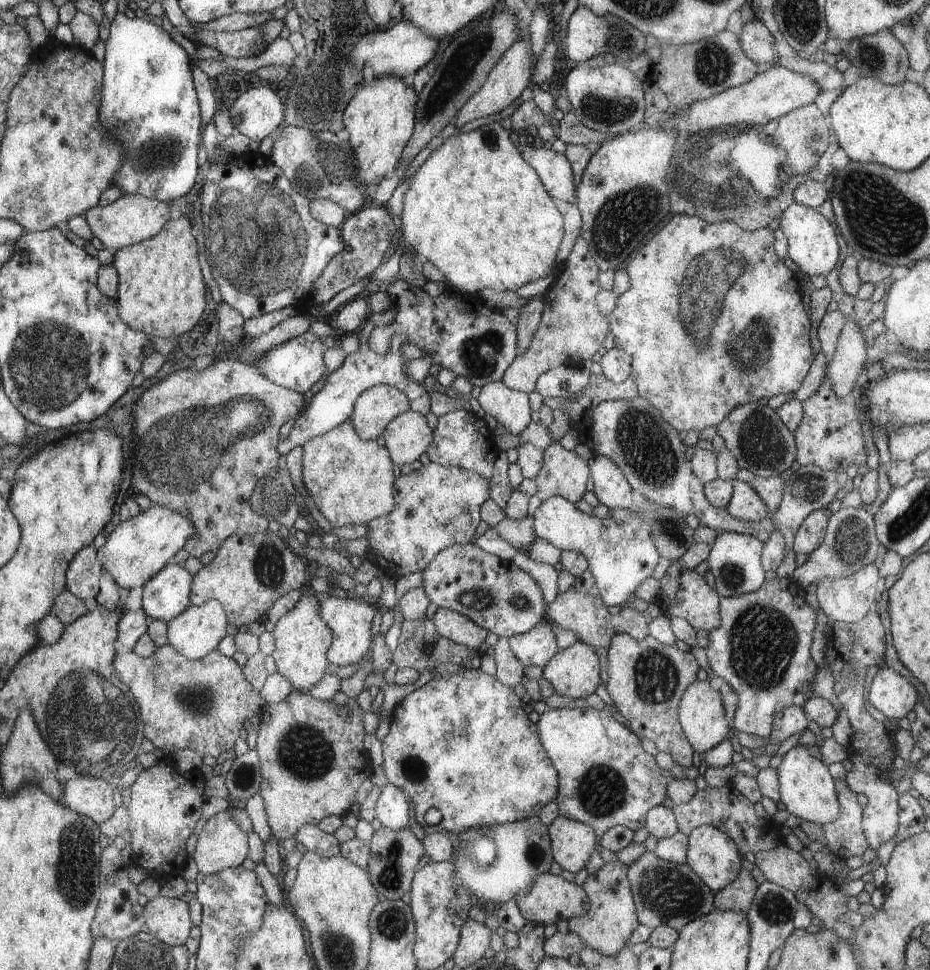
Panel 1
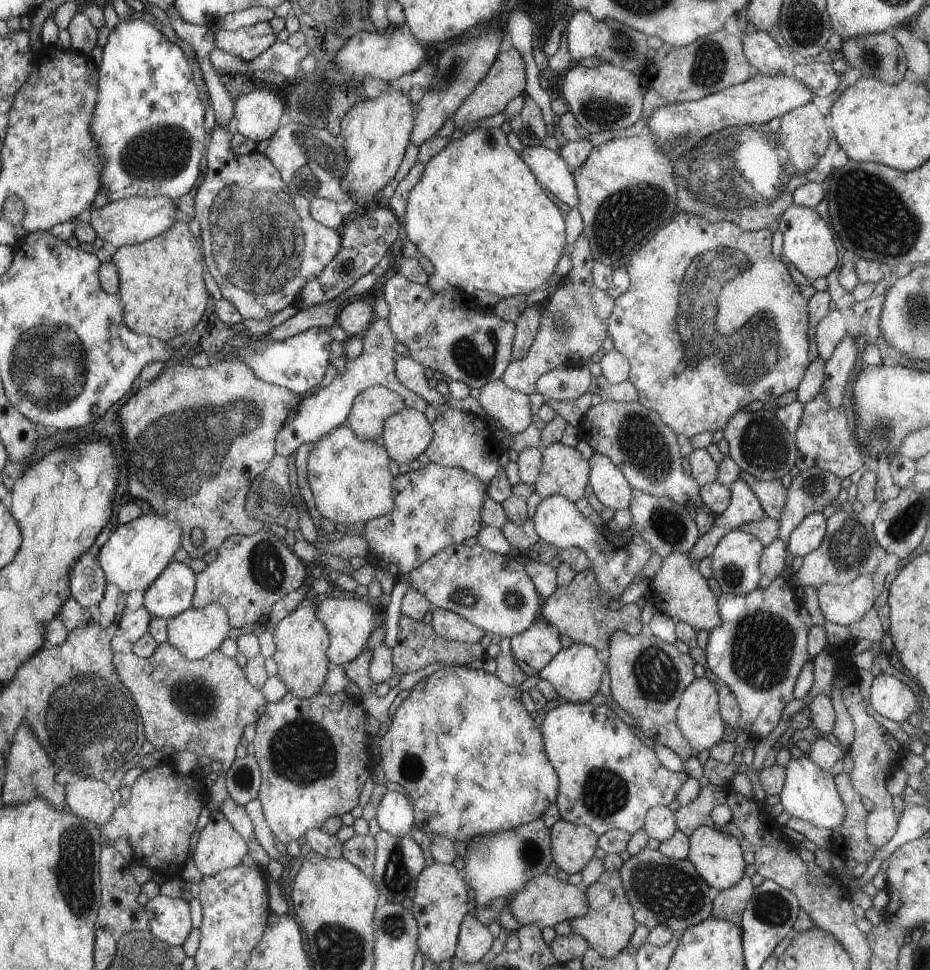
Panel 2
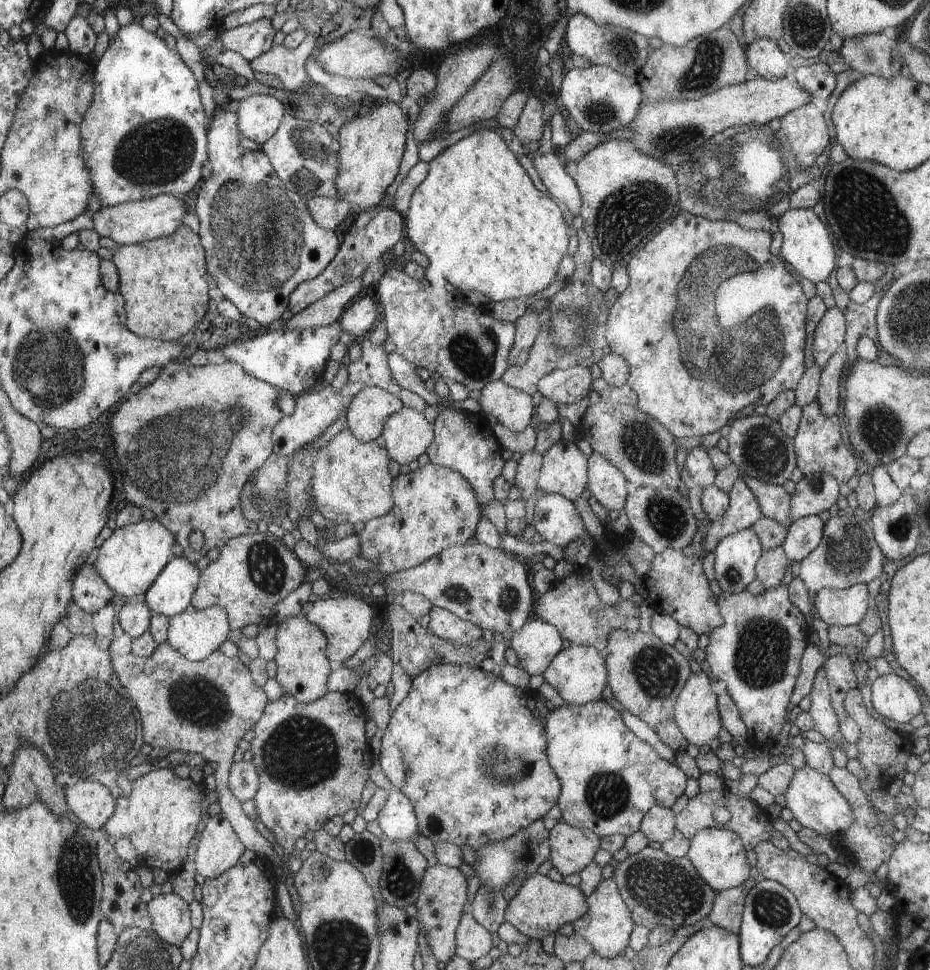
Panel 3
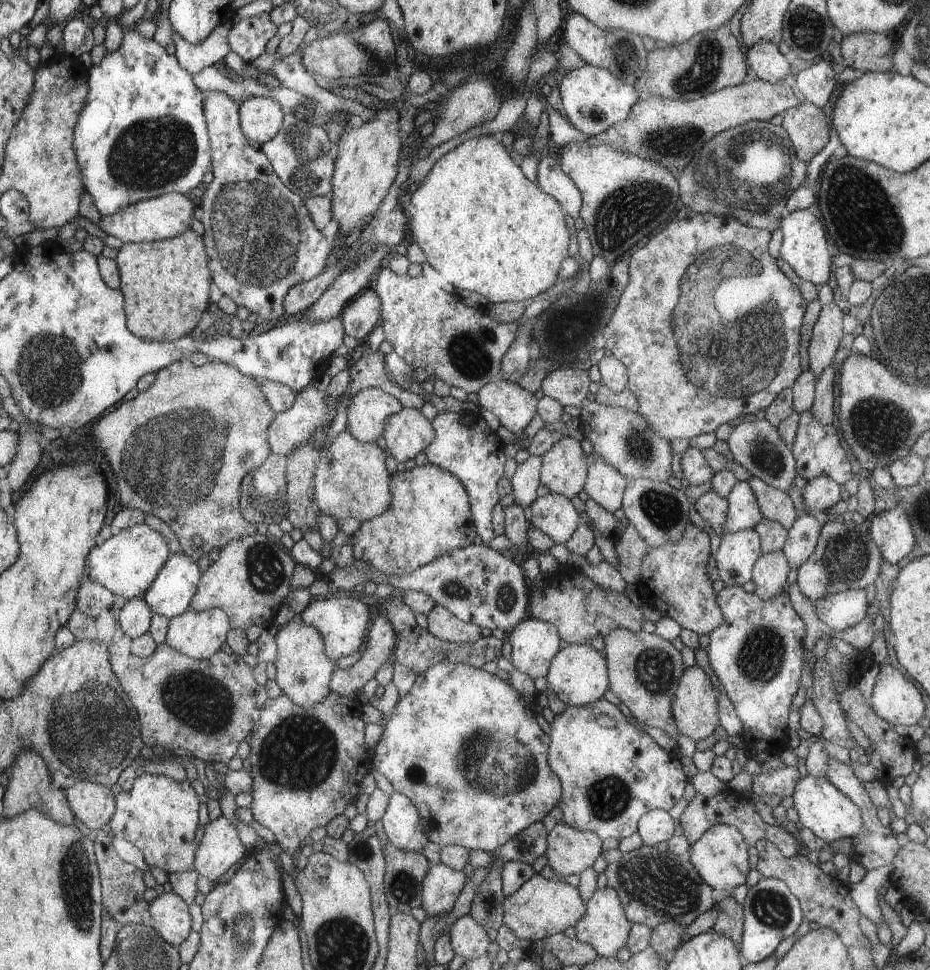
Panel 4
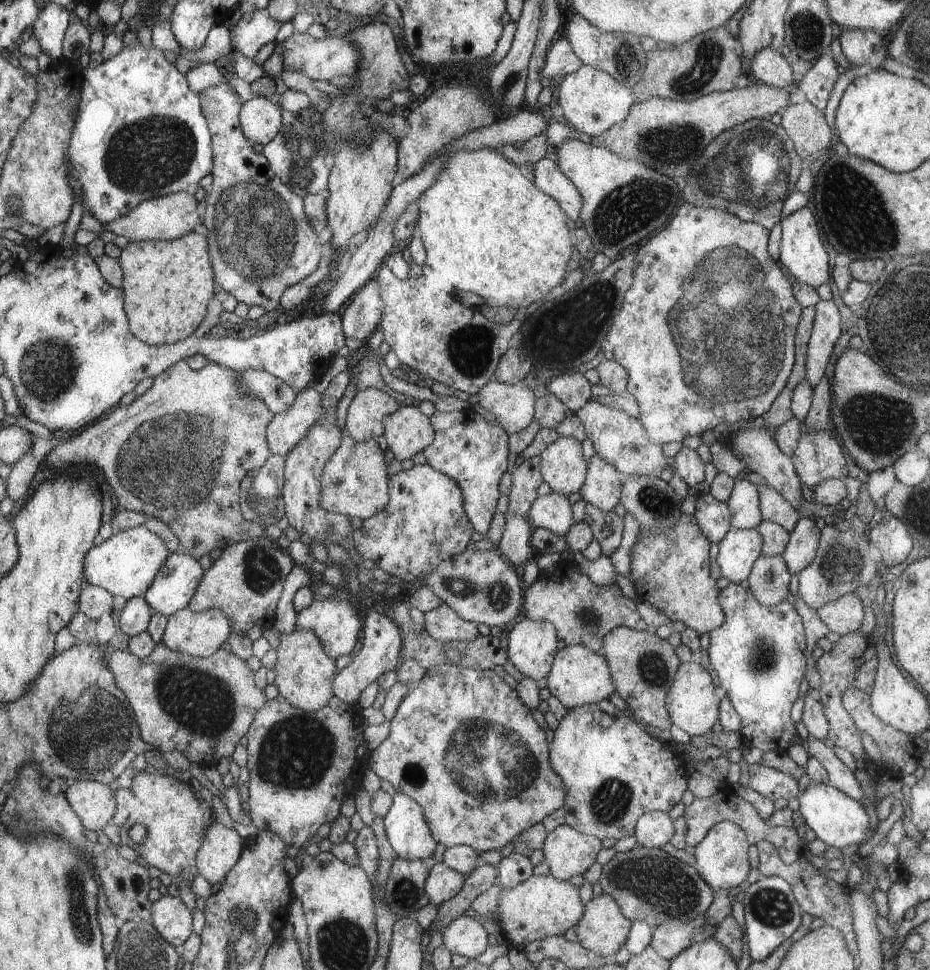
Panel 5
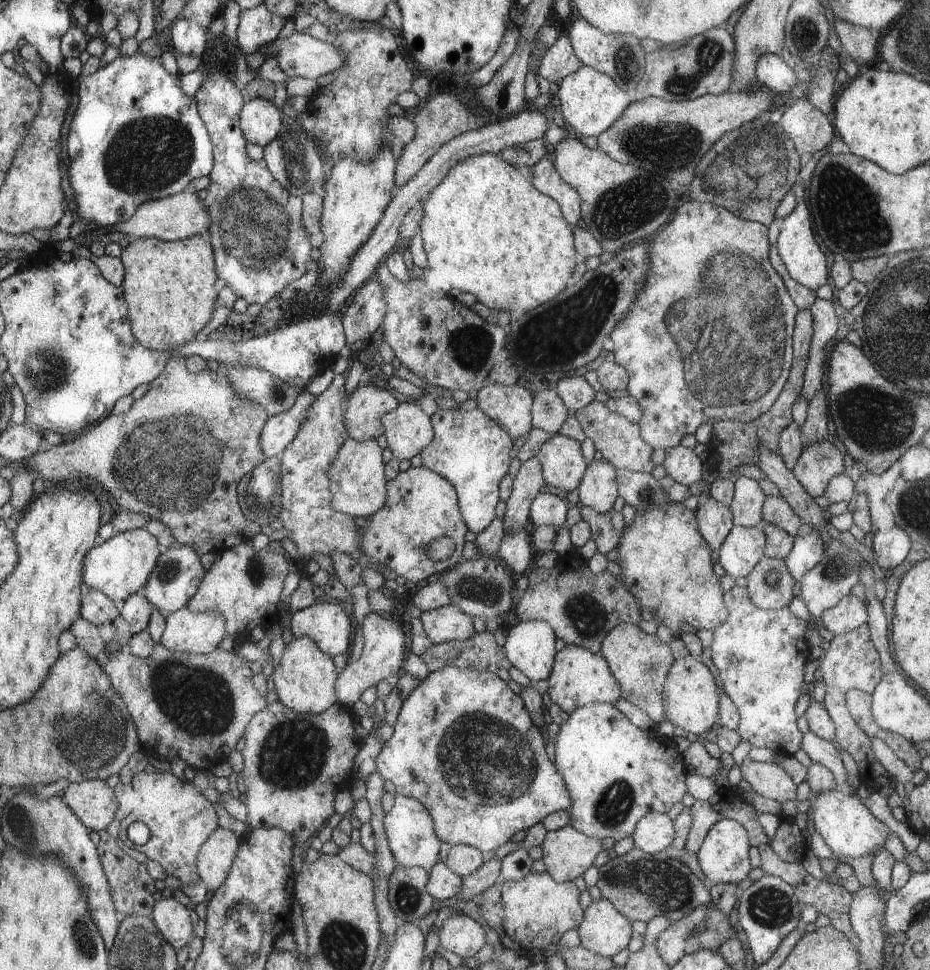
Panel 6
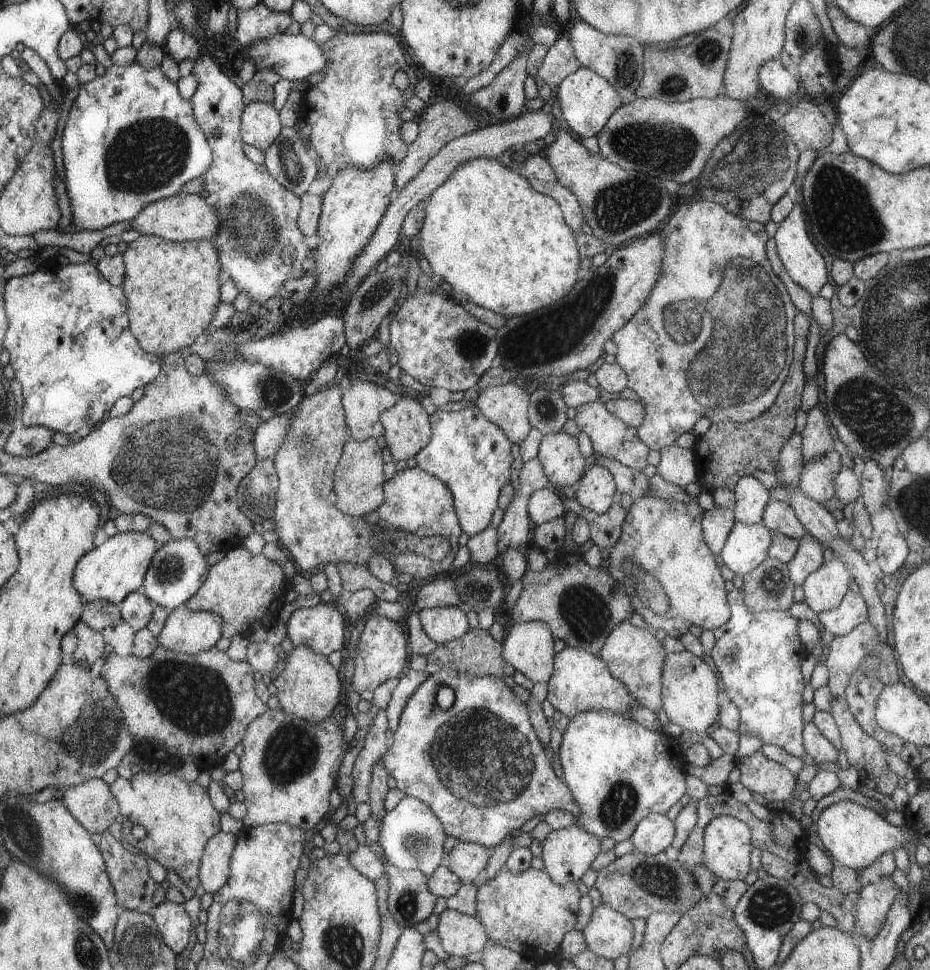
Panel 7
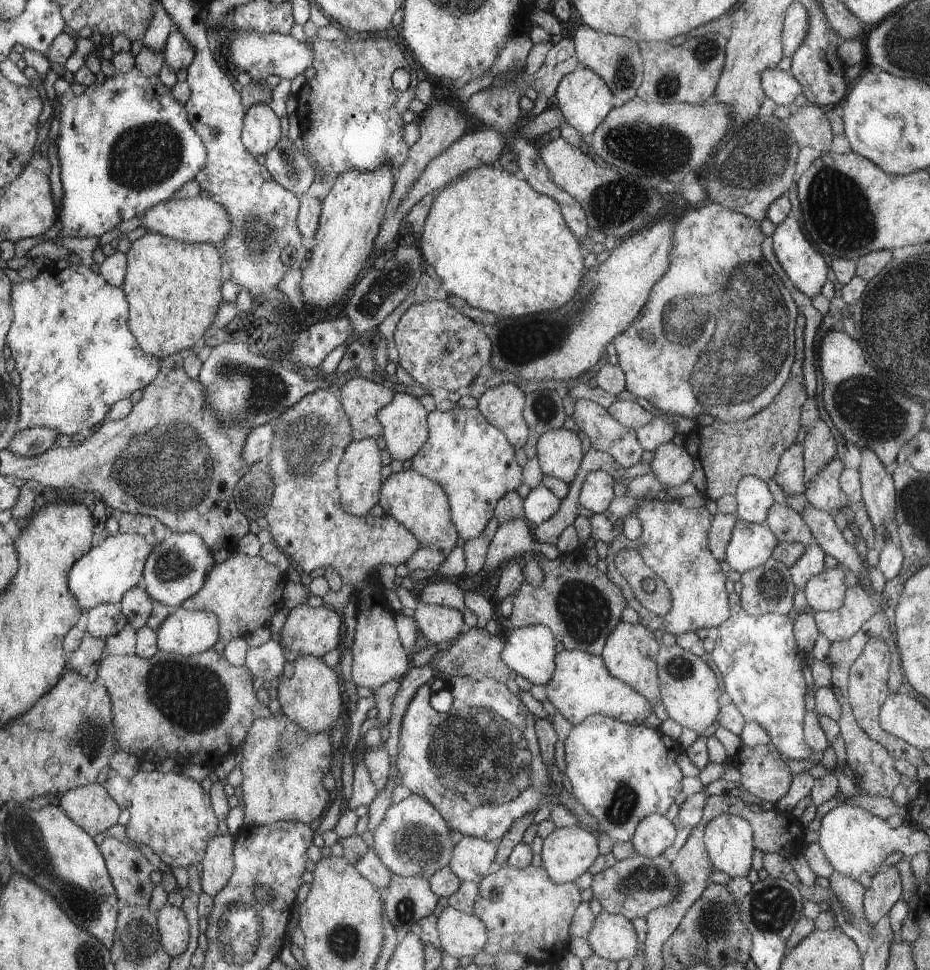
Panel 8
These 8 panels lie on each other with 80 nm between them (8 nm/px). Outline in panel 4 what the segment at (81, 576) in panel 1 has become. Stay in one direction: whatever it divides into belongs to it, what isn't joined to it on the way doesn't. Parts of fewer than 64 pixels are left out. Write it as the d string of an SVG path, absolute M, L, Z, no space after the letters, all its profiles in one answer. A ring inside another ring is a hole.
M87 576L83 579L77 597L77 610L96 618L104 608L110 609L114 602L114 595L101 584L95 583Z

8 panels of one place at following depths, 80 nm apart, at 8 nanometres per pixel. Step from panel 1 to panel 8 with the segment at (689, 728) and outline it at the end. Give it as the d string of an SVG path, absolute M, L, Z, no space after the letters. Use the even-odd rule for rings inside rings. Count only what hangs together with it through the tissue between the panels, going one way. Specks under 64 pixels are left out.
M678 644L662 645L657 654L657 670L660 672L661 701L668 716L684 728L694 730L698 735L704 732L718 716L718 696L724 696L720 690L720 682L710 670L710 666Z

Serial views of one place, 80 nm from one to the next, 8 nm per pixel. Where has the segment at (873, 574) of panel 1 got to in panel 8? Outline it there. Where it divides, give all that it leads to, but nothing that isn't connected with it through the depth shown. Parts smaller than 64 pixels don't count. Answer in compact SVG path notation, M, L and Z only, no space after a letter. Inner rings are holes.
M860 584L848 588L845 604L835 611L813 613L819 632L831 642L849 639L874 614L882 610L881 598L869 595Z

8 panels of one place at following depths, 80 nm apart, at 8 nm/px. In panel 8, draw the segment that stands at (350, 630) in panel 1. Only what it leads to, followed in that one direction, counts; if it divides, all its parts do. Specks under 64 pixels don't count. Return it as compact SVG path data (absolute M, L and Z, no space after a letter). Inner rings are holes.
M308 604L298 605L288 614L279 634L279 643L284 649L293 652L294 655L310 655L322 658L334 648L340 648L342 620L340 620L340 616L334 610L326 608L326 604L319 607L311 607Z

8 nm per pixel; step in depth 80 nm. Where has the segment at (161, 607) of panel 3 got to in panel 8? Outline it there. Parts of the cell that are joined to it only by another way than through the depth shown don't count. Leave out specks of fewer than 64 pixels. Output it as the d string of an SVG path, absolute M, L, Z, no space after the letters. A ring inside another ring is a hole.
M195 532L172 533L157 545L146 561L144 586L154 601L165 605L180 606L184 601L200 592L208 580L209 572L216 562L212 550Z

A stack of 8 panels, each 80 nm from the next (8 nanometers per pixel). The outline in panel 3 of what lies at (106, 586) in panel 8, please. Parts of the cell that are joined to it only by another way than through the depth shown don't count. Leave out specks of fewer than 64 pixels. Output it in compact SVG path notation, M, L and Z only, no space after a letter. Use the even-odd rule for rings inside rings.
M156 520L138 521L122 528L113 528L112 535L98 547L94 568L100 578L121 597L144 595L170 562L170 546L175 534Z

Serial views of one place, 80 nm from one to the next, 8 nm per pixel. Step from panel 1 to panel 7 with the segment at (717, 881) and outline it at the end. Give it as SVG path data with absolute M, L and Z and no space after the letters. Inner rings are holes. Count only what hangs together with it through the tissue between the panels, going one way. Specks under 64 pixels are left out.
M716 817L703 834L705 865L720 879L744 880L750 872L750 827L739 818Z

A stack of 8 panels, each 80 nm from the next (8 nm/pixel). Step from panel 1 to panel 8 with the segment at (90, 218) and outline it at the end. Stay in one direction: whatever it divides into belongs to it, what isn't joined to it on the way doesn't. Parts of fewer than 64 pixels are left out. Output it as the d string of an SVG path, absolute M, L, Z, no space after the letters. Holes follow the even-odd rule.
M200 195L189 199L172 199L154 205L142 216L142 226L150 230L150 233L160 233L167 237L185 243L212 243L213 245L223 244L231 232L233 224L229 218L229 212L216 204L210 198Z

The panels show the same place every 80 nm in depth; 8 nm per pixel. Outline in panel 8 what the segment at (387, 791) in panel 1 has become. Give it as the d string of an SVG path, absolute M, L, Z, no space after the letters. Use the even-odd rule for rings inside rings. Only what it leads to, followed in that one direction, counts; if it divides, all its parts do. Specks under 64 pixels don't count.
M411 793L398 804L390 805L382 822L373 832L372 850L391 873L401 877L433 876L437 870L449 866L453 845L450 839L452 826L428 799Z

